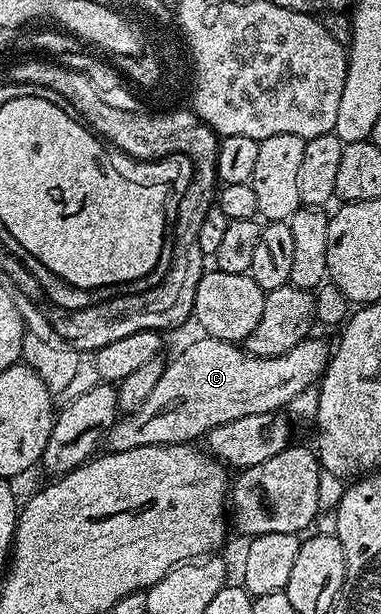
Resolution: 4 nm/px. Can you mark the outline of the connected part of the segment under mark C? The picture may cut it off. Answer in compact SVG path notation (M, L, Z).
M200 335L165 364L162 379L158 379L144 402L134 412L121 416L108 430L107 448L117 453L151 445L186 445L203 438L216 425L242 416L275 414L291 406L302 391L319 382L328 367L329 346L312 340L305 339L298 347L290 347L286 355L259 357L239 344Z

